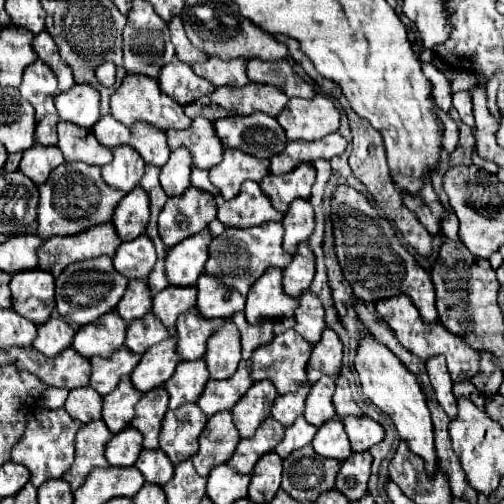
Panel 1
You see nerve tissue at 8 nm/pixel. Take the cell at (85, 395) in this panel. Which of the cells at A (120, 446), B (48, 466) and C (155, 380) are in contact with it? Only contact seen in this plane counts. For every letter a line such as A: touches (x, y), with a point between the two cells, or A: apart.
A: apart
B: touches (71, 416)
C: apart

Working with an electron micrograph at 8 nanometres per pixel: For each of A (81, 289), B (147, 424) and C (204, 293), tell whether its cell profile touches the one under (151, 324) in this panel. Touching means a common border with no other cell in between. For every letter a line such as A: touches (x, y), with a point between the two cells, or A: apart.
A: apart
B: apart
C: apart

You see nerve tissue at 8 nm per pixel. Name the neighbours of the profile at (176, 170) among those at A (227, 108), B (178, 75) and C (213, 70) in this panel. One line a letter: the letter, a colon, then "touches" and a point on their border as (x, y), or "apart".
A: apart
B: apart
C: apart

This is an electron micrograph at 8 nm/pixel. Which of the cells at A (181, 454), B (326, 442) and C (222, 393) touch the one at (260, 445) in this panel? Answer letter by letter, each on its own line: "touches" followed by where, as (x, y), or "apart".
A: apart
B: apart
C: apart

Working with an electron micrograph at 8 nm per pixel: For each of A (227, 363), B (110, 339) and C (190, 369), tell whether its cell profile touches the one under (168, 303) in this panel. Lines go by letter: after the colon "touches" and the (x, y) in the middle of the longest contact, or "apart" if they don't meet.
A: apart
B: apart
C: apart

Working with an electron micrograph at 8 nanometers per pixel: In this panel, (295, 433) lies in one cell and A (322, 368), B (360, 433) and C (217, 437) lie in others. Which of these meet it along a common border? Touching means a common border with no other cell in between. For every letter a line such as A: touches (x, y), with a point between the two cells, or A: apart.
A: apart
B: apart
C: apart

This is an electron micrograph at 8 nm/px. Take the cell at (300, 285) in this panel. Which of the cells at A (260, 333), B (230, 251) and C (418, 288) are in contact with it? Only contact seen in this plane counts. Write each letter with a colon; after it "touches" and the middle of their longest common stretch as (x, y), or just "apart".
A: apart
B: touches (289, 264)
C: apart

